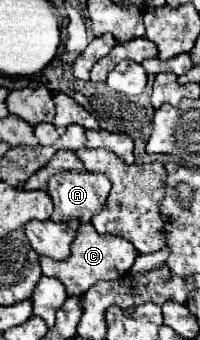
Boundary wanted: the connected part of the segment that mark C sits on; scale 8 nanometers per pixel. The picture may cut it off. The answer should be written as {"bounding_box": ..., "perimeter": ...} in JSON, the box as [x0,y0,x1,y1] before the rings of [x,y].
{"bounding_box":[39,225,137,295],"perimeter":[[[81,225],[73,241],[69,259],[55,261],[49,257],[39,257],[39,263],[41,263],[41,271],[45,277],[55,277],[65,285],[67,295],[83,295],[91,285],[99,281],[115,281],[123,277],[131,269],[135,257],[137,257],[137,251],[127,239],[99,235],[93,225]]]}

